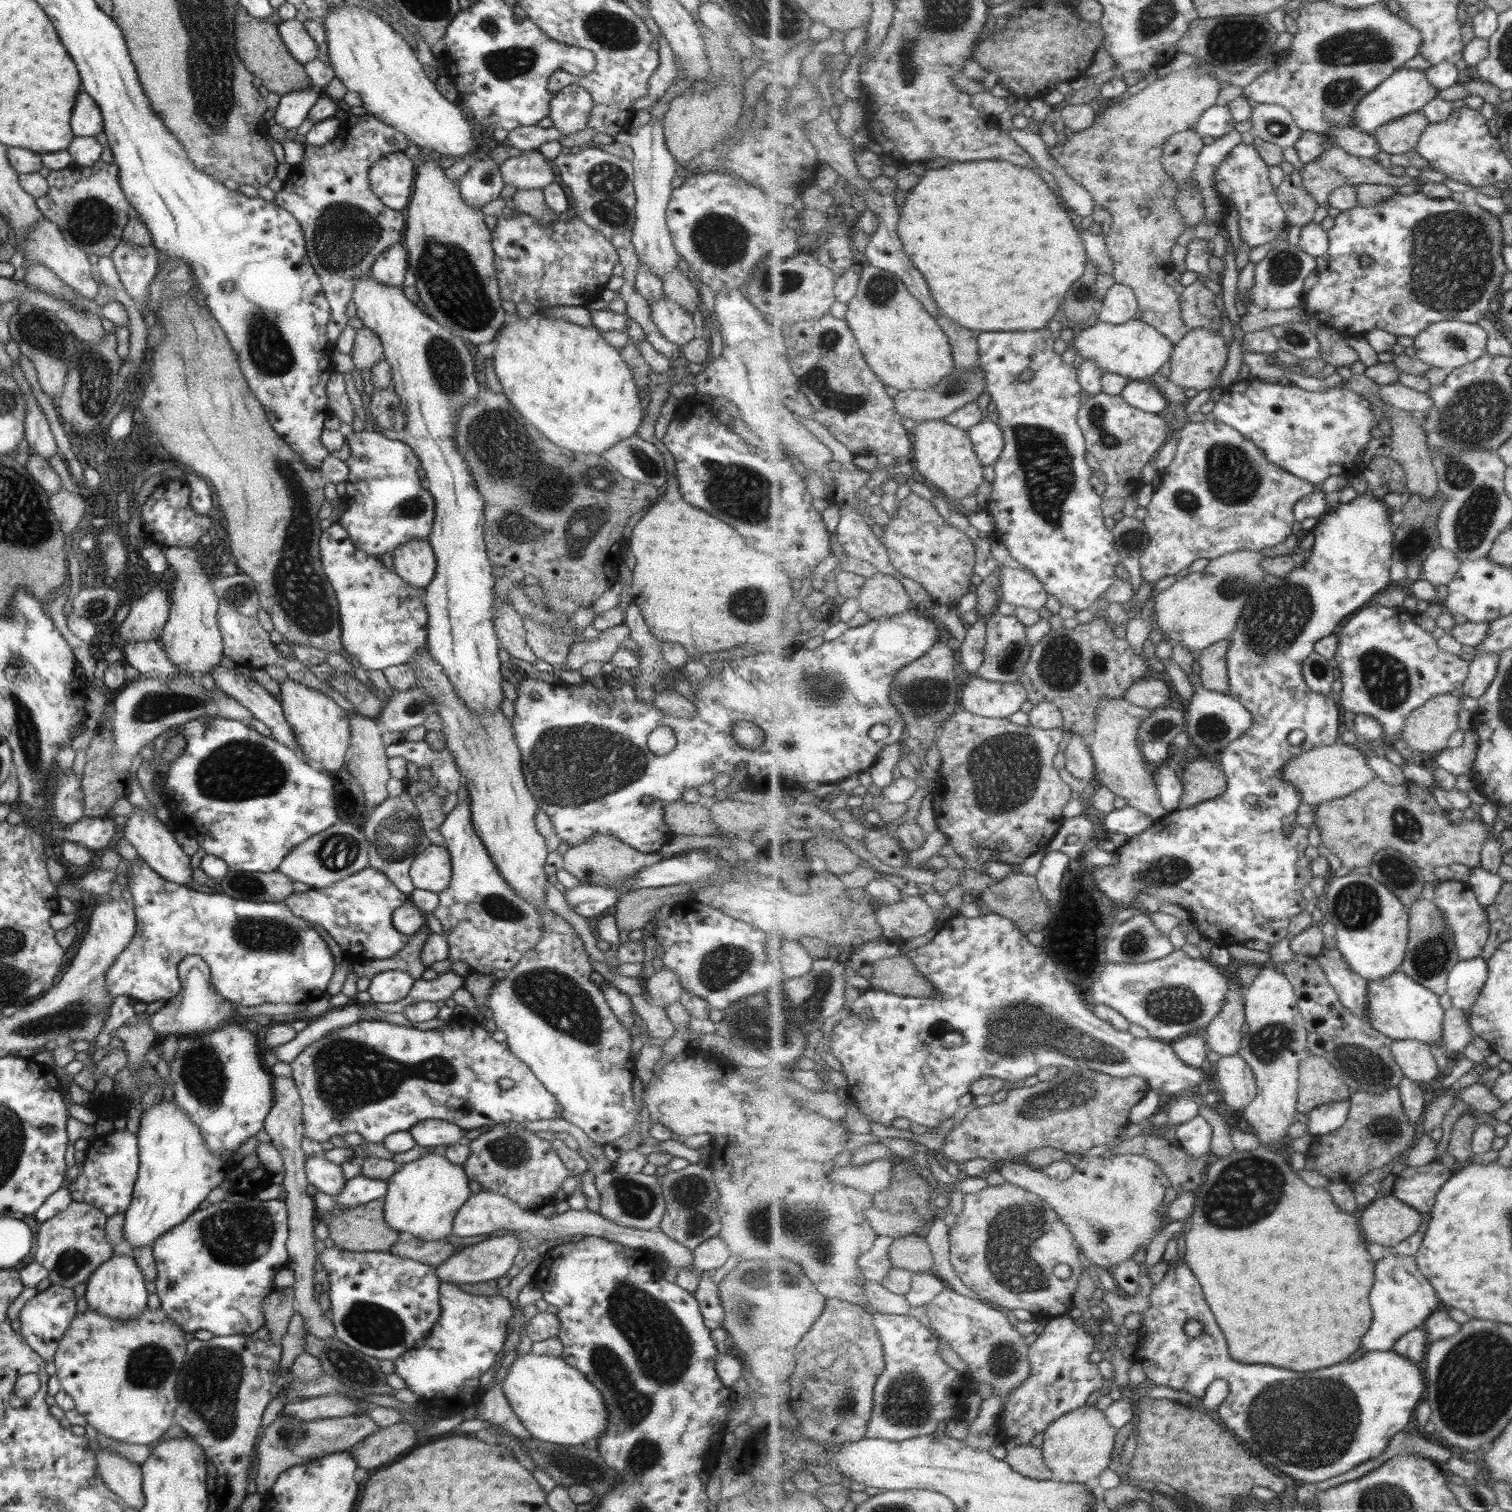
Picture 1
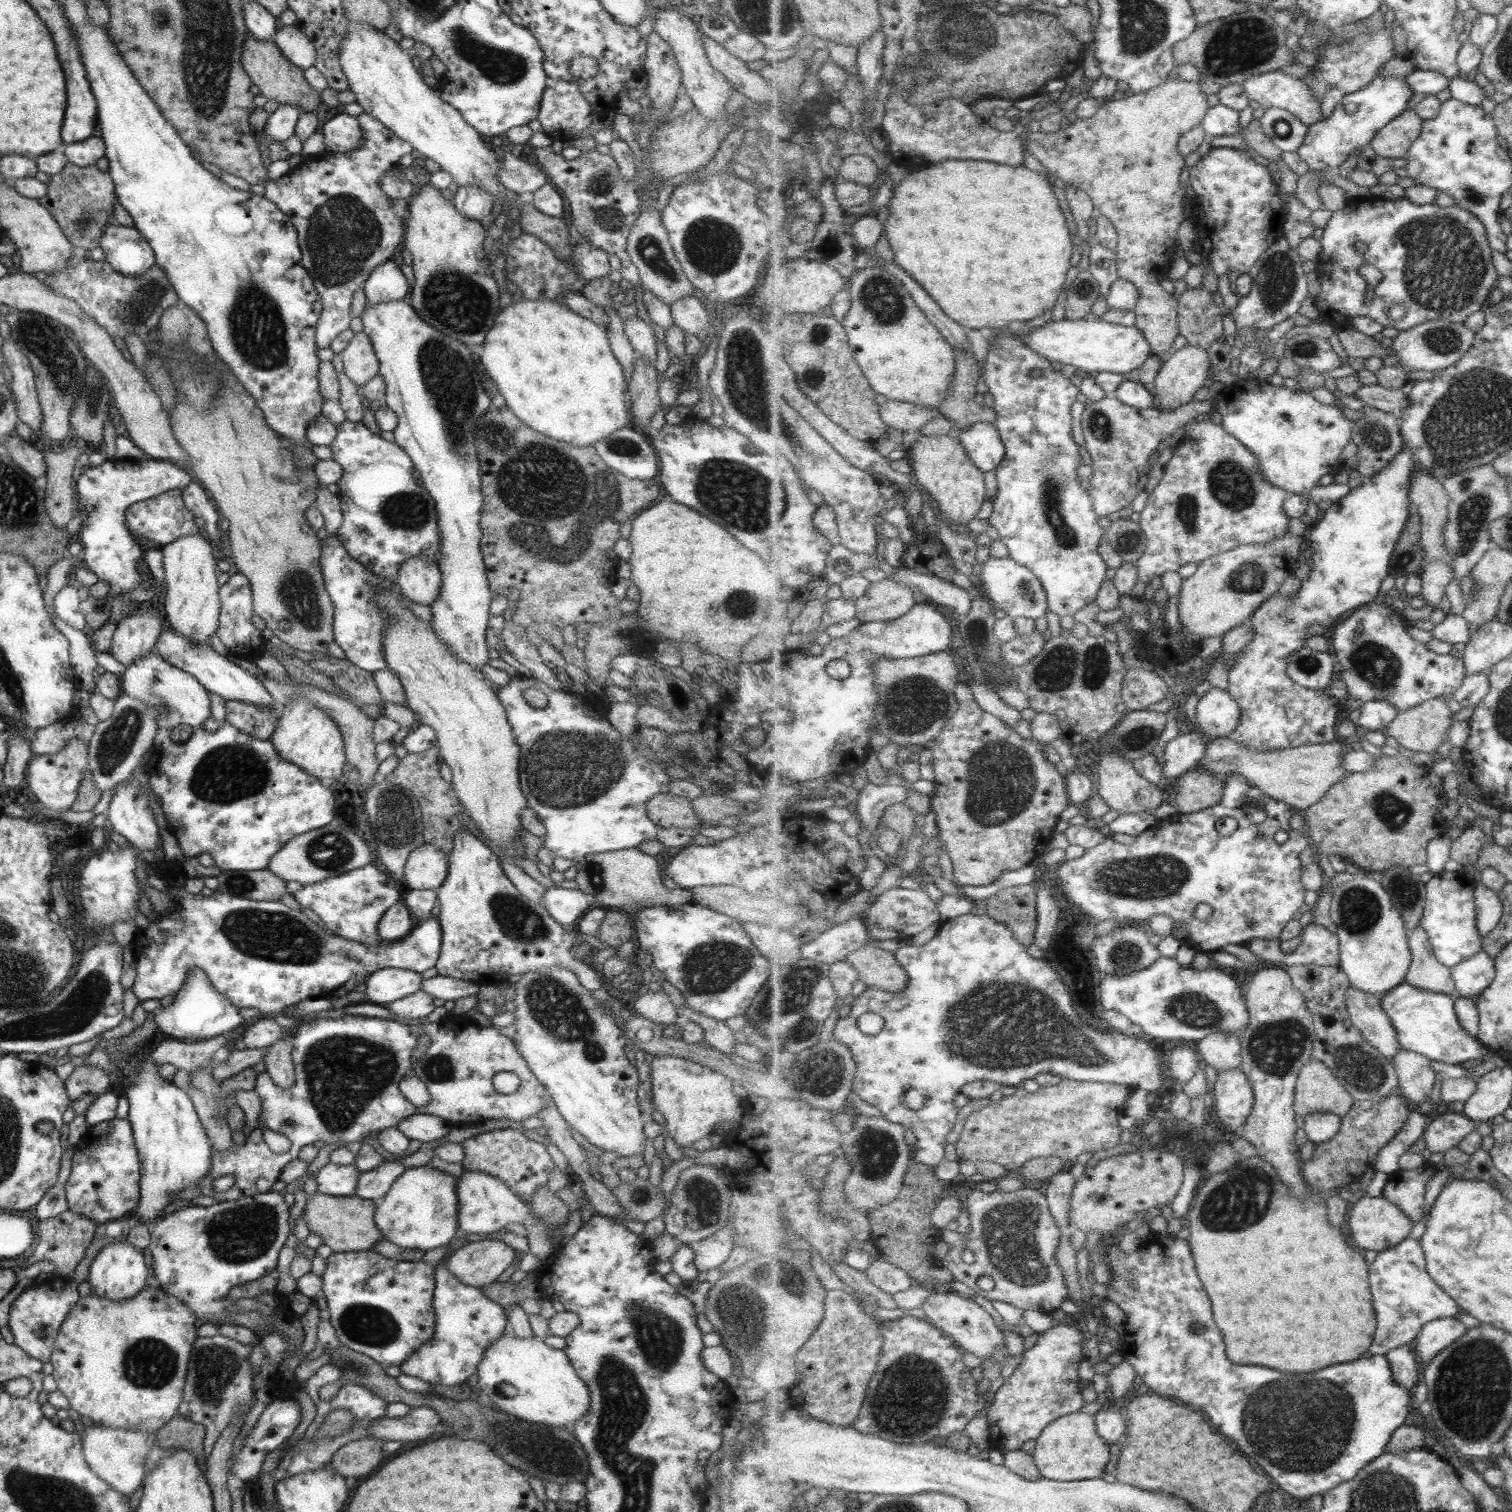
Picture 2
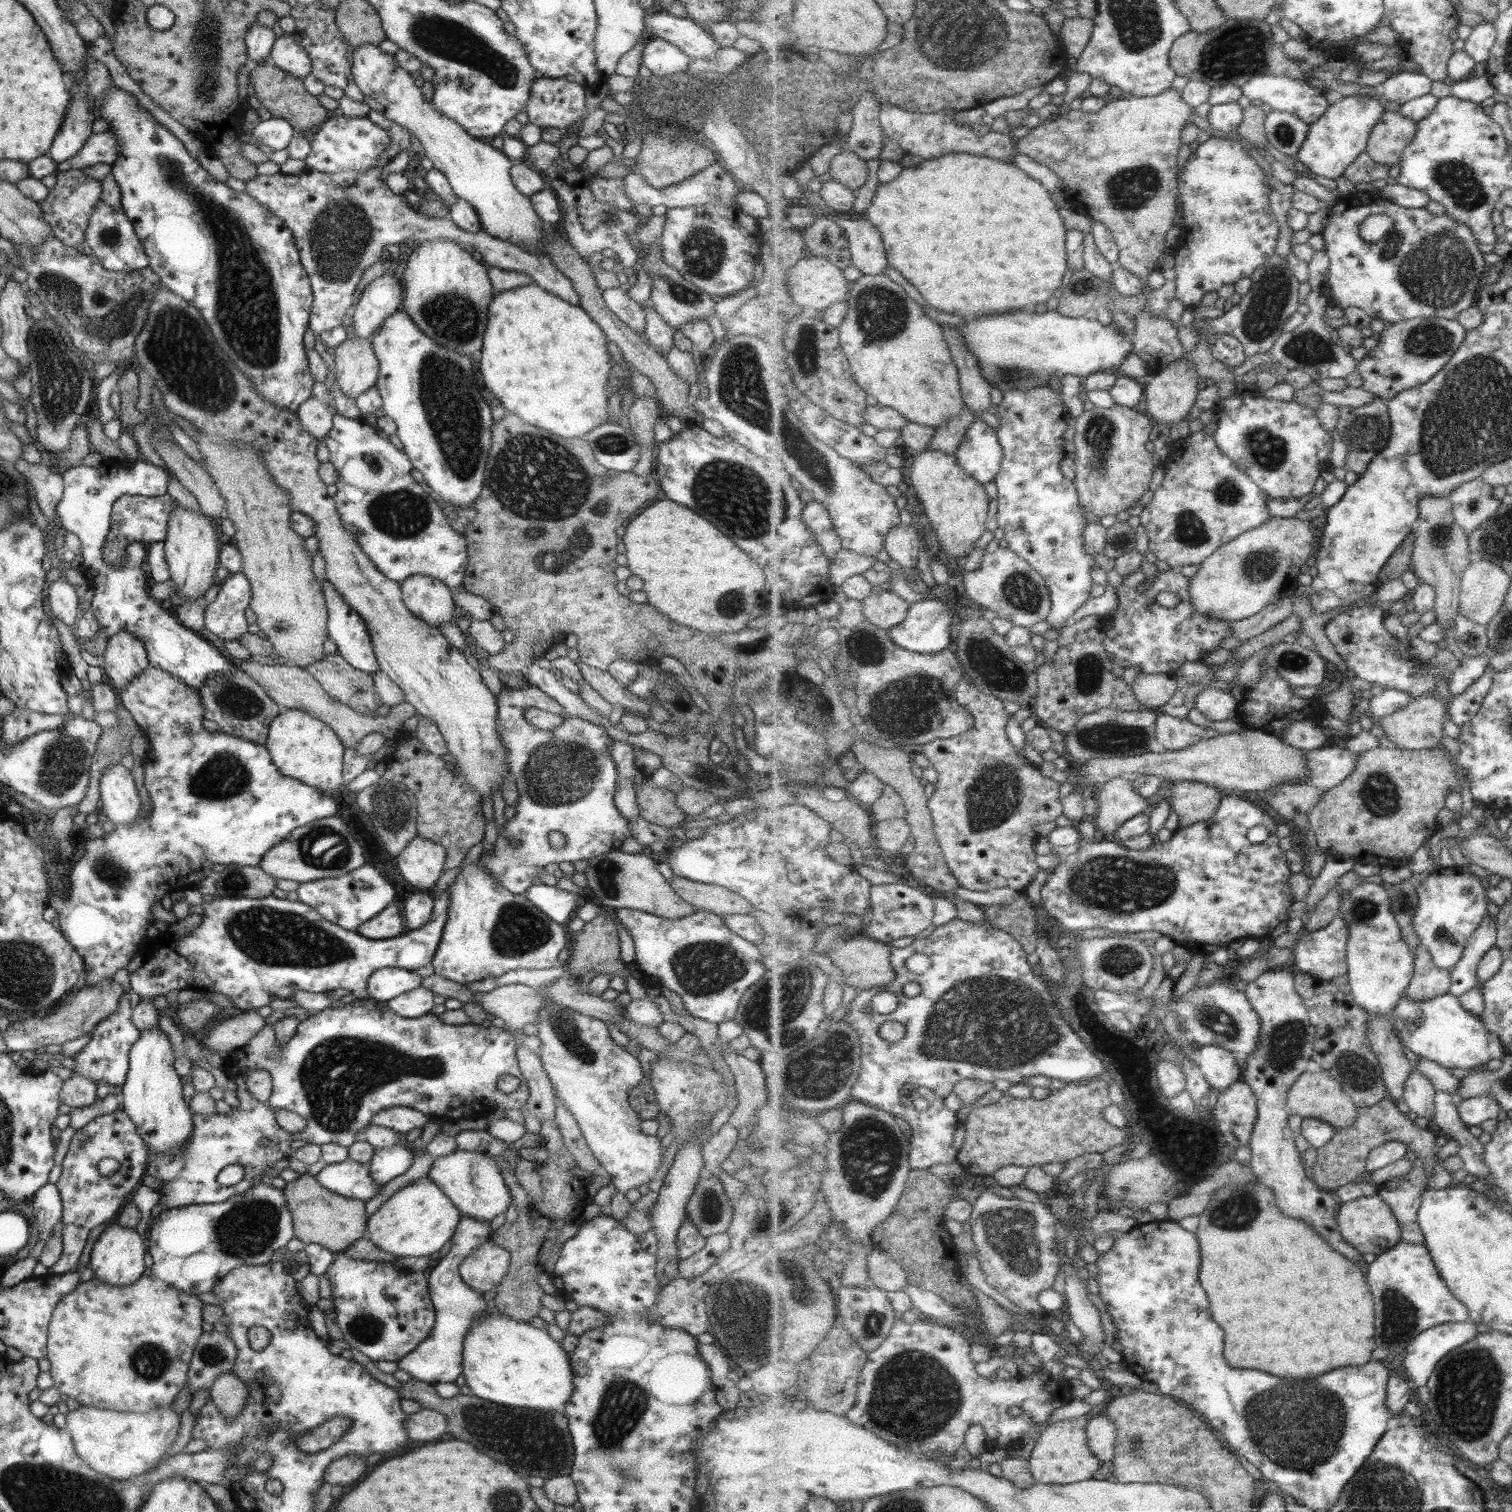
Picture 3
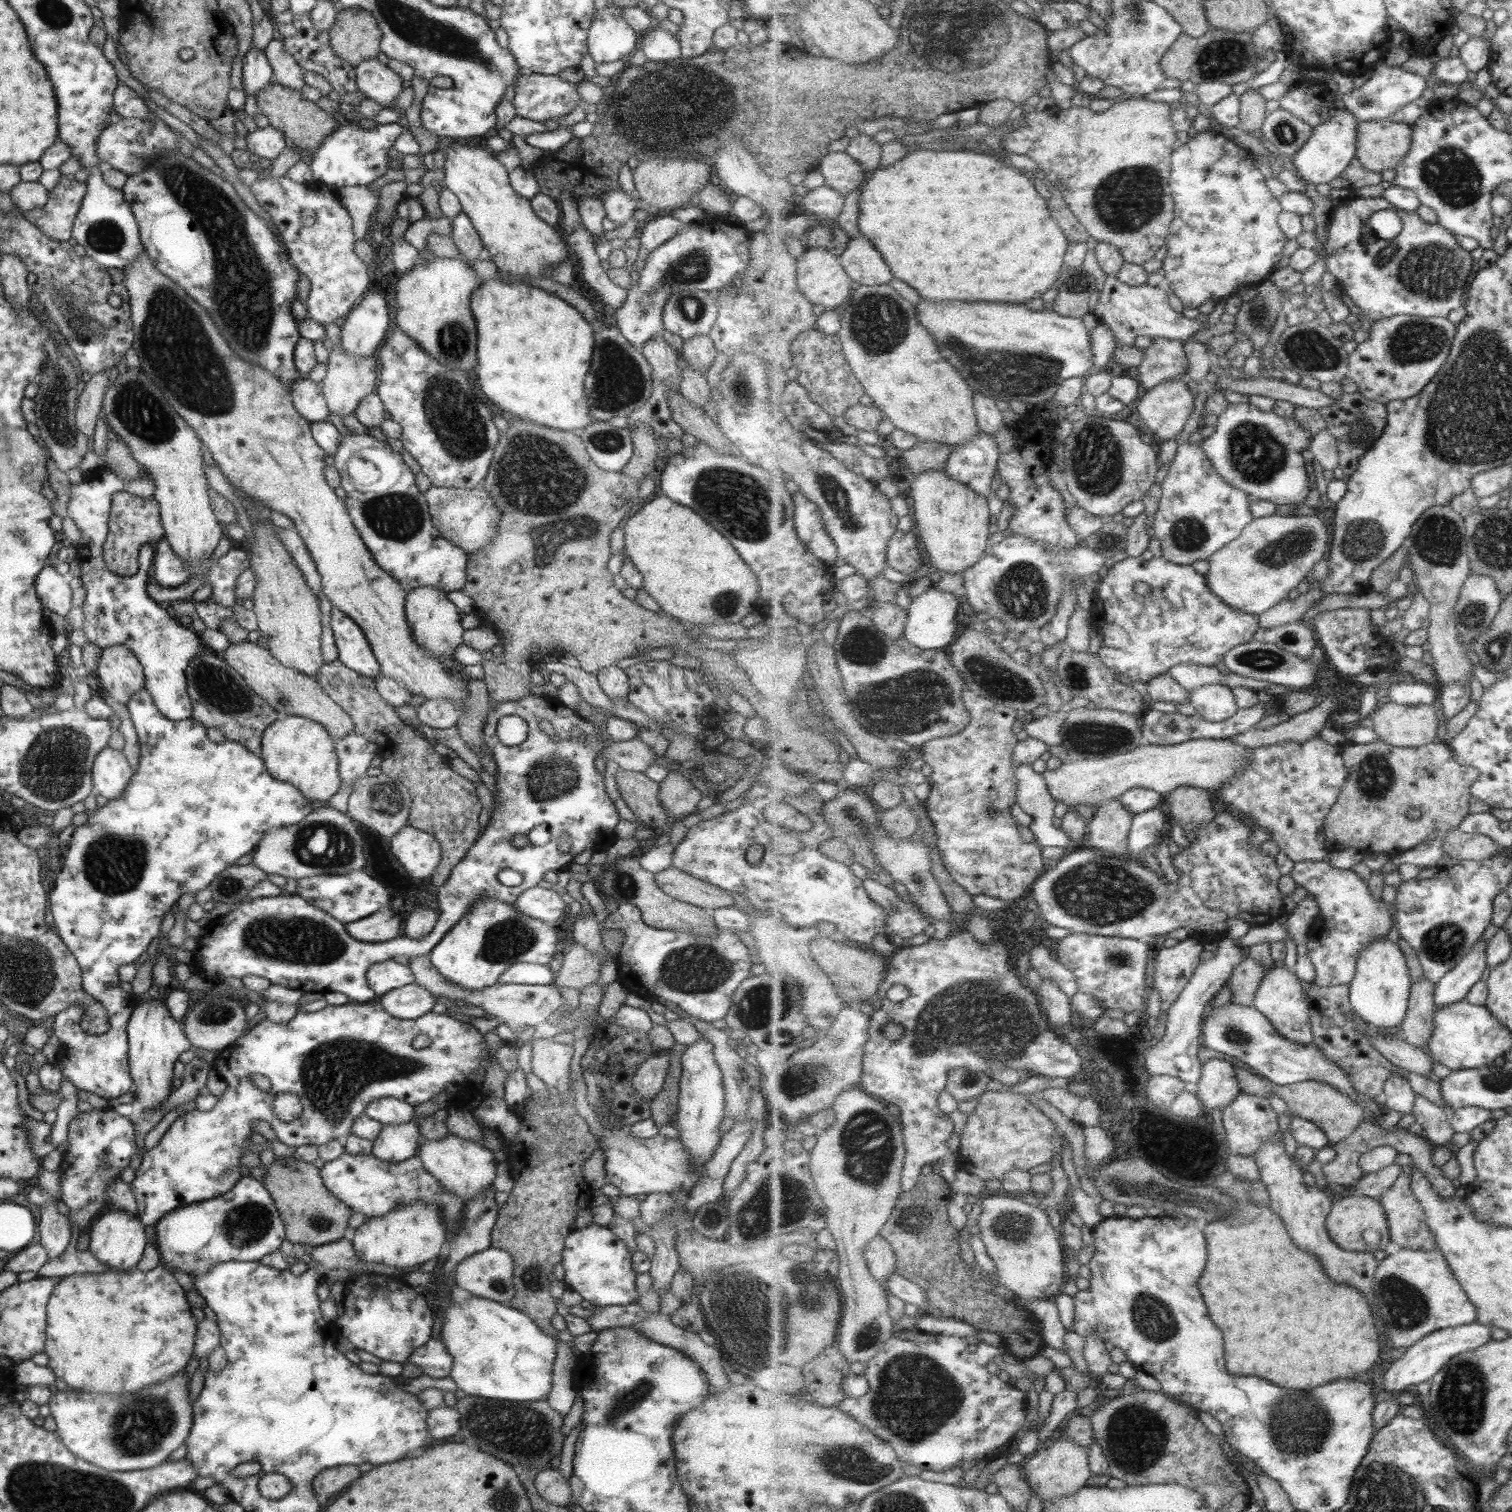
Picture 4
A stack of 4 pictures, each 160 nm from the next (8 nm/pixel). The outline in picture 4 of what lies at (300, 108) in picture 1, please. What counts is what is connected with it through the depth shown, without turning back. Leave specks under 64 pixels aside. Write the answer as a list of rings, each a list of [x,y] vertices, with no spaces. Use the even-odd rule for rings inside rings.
[[[269,125],[246,134],[246,149],[271,162],[288,146],[284,136]]]

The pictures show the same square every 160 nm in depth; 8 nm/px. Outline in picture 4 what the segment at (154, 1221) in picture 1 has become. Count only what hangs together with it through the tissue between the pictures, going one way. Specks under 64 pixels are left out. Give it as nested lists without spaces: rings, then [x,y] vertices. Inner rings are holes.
[[[161,991],[160,998],[143,998],[136,1004],[129,1016],[129,1022],[125,1026],[127,1034],[127,1058],[128,1068],[133,1086],[134,1100],[139,1100],[143,1111],[158,1109],[162,1107],[166,1096],[171,1092],[170,1080],[173,1076],[174,1062],[178,1055],[189,1050],[191,1044],[182,1032],[182,1024],[175,1022],[164,1004],[164,991]]]

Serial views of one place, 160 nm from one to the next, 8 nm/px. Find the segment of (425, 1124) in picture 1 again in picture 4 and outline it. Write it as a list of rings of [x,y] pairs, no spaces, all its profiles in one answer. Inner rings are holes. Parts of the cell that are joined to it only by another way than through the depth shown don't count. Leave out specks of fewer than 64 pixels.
[[[392,1096],[371,1099],[362,1112],[363,1115],[379,1122],[382,1126],[413,1121],[413,1113],[414,1107]]]

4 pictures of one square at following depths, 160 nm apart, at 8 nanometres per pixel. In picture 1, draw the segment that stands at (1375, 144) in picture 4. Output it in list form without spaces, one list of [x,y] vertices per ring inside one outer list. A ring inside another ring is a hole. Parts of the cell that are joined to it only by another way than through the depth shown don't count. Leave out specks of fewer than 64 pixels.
[[[1423,112],[1403,116],[1379,127],[1373,134],[1381,150],[1389,154],[1405,154],[1415,150],[1423,131],[1431,121]]]

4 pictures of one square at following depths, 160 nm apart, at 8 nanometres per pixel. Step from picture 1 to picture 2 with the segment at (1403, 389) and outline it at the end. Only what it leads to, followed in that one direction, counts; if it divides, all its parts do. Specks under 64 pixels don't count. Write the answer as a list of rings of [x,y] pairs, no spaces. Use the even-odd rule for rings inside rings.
[[[1379,384],[1363,385],[1354,394],[1365,406],[1391,413],[1399,413],[1410,405],[1410,398],[1402,388],[1385,388]]]

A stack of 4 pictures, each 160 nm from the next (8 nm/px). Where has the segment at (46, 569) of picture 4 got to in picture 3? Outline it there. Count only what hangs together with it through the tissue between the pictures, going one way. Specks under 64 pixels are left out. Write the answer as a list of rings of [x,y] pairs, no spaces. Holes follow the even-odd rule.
[[[55,580],[44,583],[44,593],[47,595],[47,604],[52,614],[72,628],[79,611],[75,587],[66,581]]]

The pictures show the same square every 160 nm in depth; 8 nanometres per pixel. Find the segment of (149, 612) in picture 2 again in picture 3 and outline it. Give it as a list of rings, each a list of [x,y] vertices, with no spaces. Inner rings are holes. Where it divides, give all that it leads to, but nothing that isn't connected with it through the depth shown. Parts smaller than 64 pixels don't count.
[[[123,631],[107,639],[101,660],[103,680],[117,695],[148,667],[147,655],[139,638]]]

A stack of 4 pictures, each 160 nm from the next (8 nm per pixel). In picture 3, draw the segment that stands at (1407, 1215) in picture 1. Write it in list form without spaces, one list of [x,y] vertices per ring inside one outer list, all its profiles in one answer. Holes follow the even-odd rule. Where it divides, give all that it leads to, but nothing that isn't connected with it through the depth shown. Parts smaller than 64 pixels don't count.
[[[1378,1194],[1344,1203],[1338,1212],[1337,1220],[1344,1239],[1362,1253],[1371,1252],[1377,1256],[1395,1248],[1402,1240],[1403,1228],[1393,1209]]]

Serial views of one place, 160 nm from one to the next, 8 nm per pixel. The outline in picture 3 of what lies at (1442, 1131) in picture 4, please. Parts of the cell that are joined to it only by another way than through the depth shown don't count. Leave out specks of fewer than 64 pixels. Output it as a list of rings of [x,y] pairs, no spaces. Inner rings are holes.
[[[1413,1068],[1413,1073],[1406,1080],[1405,1094],[1403,1102],[1408,1105],[1408,1108],[1417,1116],[1430,1118],[1431,1128],[1436,1111],[1436,1088],[1433,1086],[1432,1080],[1427,1078],[1423,1073],[1419,1073]]]

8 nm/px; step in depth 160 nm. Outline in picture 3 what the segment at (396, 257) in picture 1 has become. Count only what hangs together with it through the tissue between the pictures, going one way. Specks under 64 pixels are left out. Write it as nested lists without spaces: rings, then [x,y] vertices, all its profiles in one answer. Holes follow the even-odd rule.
[[[385,272],[368,283],[350,312],[351,335],[368,339],[386,318],[400,309],[402,286],[391,272]]]

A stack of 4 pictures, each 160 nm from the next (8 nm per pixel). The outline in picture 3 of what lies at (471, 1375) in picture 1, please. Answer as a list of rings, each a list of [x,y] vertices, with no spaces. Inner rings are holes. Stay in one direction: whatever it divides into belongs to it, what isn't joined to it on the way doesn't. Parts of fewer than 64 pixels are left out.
[[[460,1215],[451,1236],[451,1245],[445,1256],[427,1274],[427,1286],[430,1301],[434,1308],[434,1325],[430,1333],[410,1353],[396,1362],[397,1369],[404,1370],[411,1378],[421,1383],[454,1382],[461,1374],[462,1336],[470,1322],[481,1315],[486,1315],[486,1304],[483,1298],[469,1288],[459,1276],[457,1267],[461,1265],[474,1248],[490,1240],[492,1230],[488,1222],[481,1222],[467,1215]]]

